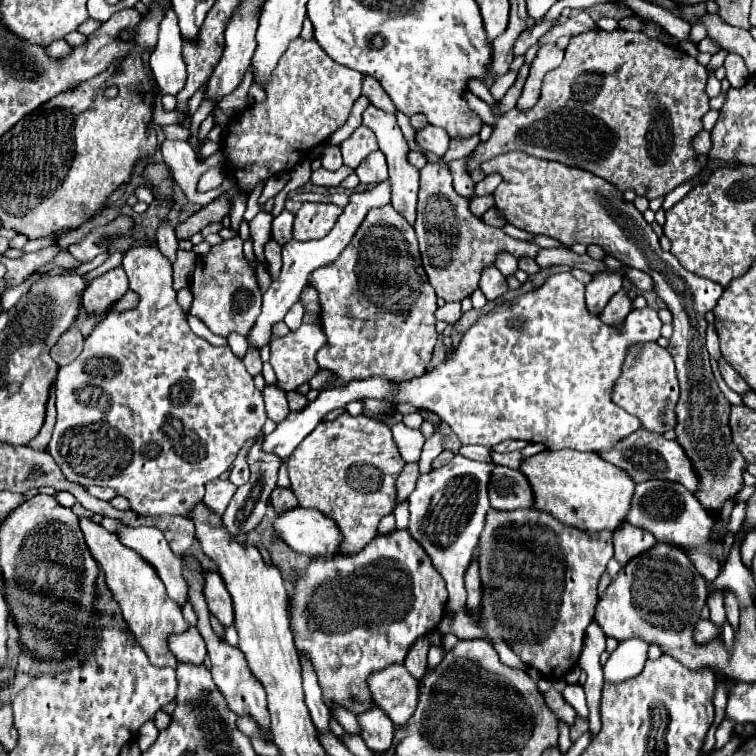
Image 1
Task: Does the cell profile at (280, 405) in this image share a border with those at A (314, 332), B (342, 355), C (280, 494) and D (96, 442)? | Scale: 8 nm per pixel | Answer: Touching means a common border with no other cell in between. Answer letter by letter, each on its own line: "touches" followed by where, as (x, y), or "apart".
A: touches (281, 386)
B: apart
C: apart
D: touches (264, 404)

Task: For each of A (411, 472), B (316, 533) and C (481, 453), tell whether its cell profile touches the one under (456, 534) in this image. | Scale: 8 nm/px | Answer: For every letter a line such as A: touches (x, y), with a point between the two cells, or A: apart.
A: touches (415, 485)
B: apart
C: touches (472, 459)

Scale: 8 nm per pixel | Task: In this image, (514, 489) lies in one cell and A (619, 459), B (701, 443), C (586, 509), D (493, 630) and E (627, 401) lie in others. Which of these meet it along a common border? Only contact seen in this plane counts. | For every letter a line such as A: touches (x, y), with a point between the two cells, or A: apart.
A: apart
B: apart
C: touches (530, 484)
D: touches (511, 509)
E: apart

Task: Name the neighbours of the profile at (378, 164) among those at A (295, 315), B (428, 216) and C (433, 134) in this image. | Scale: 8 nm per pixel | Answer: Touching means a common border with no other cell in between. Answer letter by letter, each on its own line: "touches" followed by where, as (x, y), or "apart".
A: apart
B: apart
C: apart

